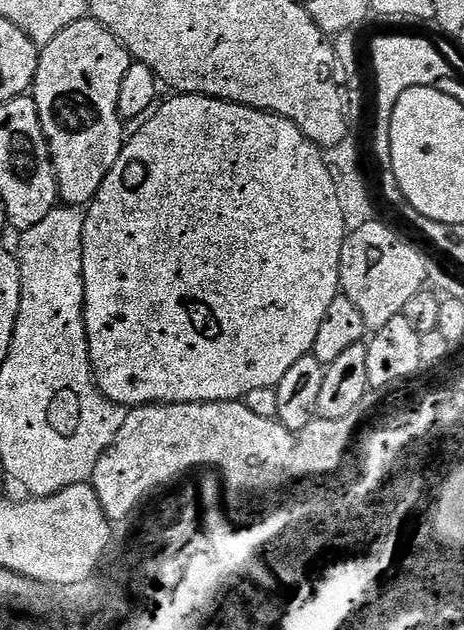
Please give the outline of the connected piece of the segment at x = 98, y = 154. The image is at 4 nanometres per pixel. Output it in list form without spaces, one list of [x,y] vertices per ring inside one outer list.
[[[92,17],[67,25],[50,43],[40,48],[31,94],[35,109],[39,111],[39,125],[43,125],[43,137],[49,146],[49,160],[53,163],[57,193],[62,204],[92,203],[111,165],[119,161],[119,153],[127,138],[127,127],[119,113],[119,85],[123,85],[130,62],[129,50]]]

